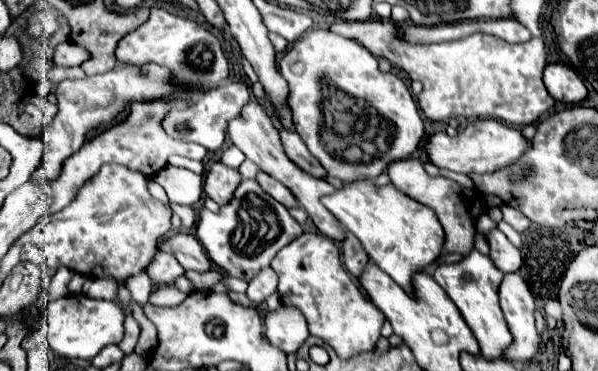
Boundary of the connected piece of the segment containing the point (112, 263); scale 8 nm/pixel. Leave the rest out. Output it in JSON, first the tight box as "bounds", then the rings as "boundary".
{"bounds":[22,164,172,308],"boundary":[[[106,164],[92,180],[84,182],[64,210],[44,216],[22,236],[22,252],[34,252],[36,246],[52,270],[66,266],[84,276],[114,276],[122,284],[118,302],[130,308],[132,296],[124,286],[126,278],[146,270],[150,258],[156,254],[156,238],[170,230],[172,218],[170,204],[156,200],[148,192],[148,182],[150,178],[142,172],[124,168],[122,164]]]}

